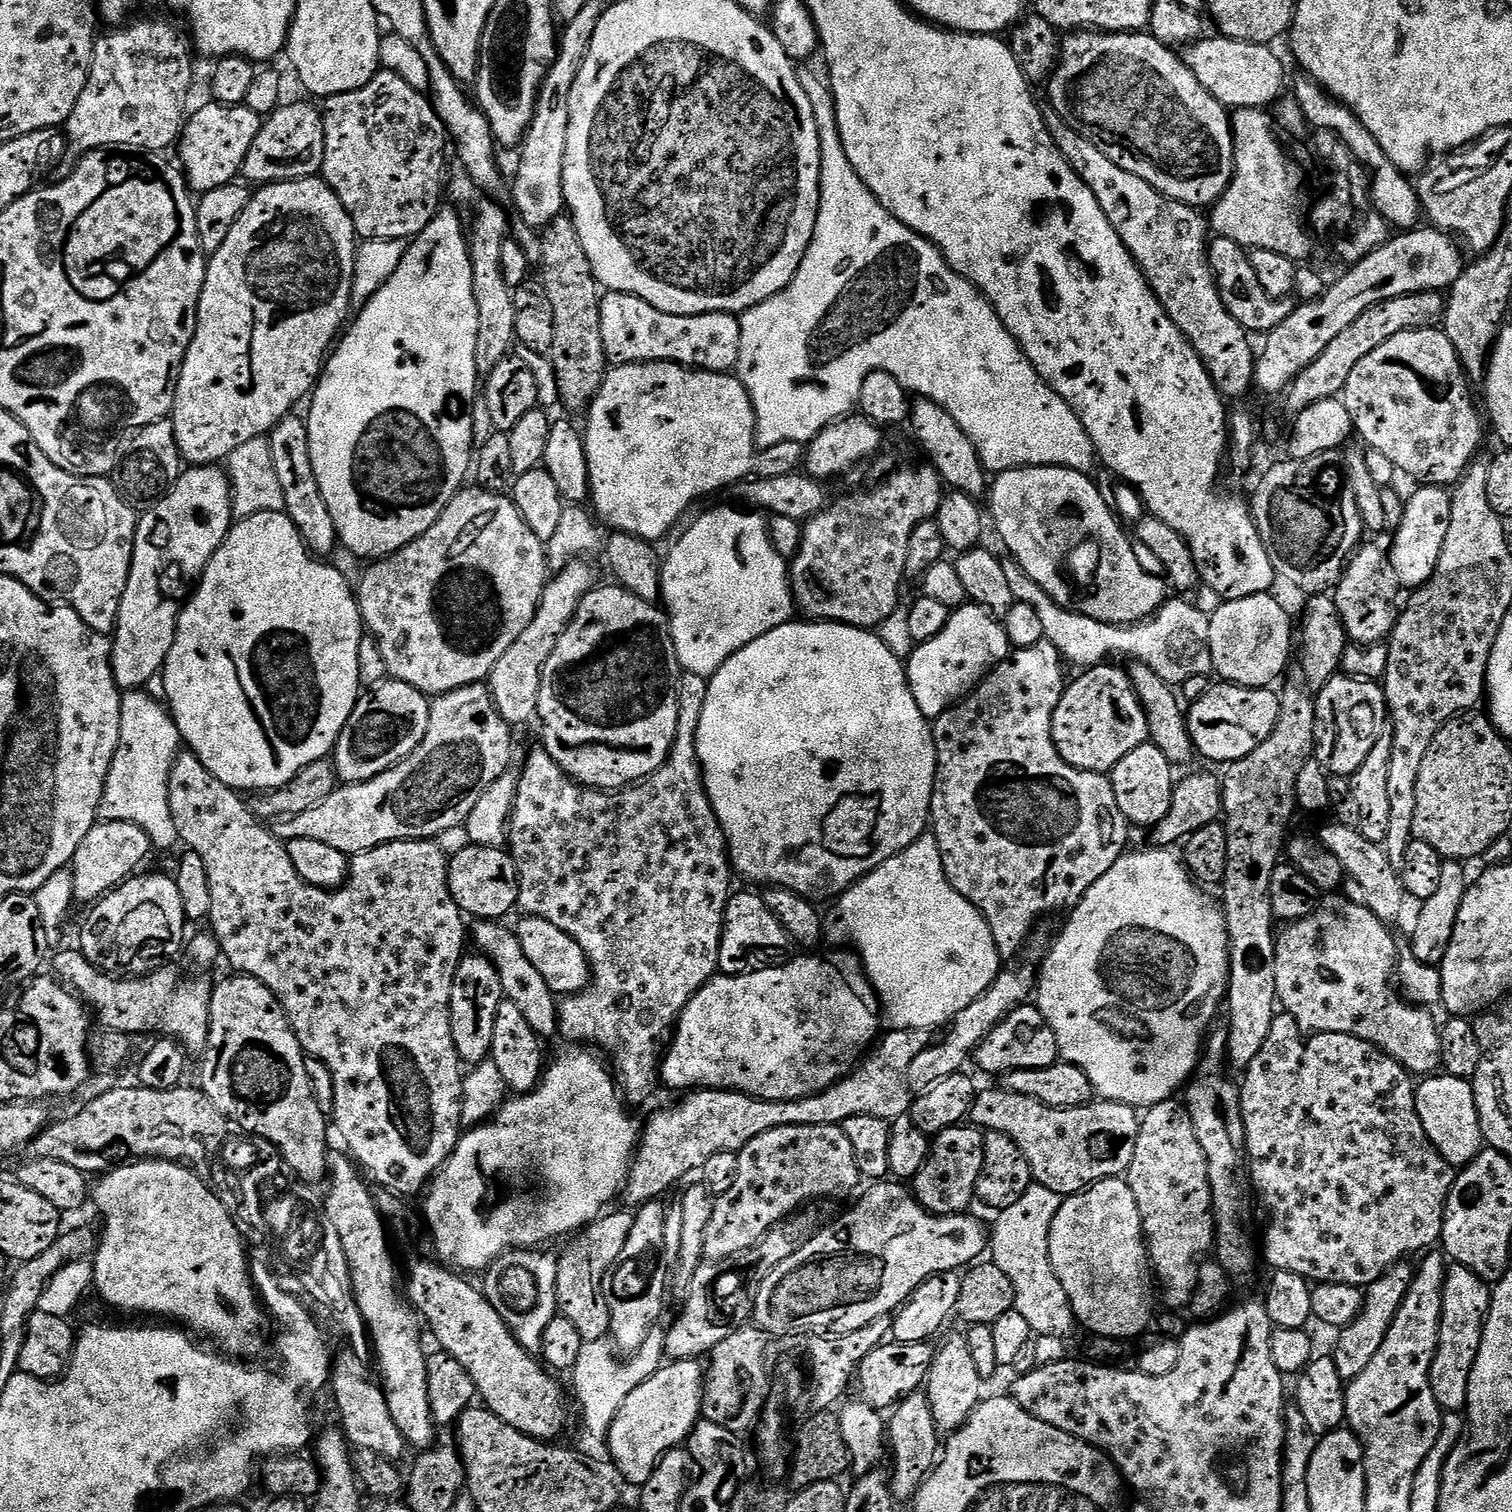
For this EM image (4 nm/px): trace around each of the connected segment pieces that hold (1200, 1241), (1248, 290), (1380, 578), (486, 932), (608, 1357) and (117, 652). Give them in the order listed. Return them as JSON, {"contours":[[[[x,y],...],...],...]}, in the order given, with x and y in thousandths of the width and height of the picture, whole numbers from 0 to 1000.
{"contours":[[[[776,726],[770,728],[768,730],[764,730],[763,732],[759,733],[756,736],[754,742],[754,749],[753,750],[753,758],[750,761],[750,769],[747,769],[745,776],[745,780],[747,787],[750,790],[750,795],[753,795],[753,803],[757,809],[757,821],[759,824],[759,832],[761,838],[763,839],[764,846],[770,851],[770,860],[773,866],[783,866],[783,864],[788,863],[791,858],[791,851],[794,850],[794,837],[797,835],[796,831],[802,827],[804,821],[804,802],[802,801],[802,788],[800,787],[800,776],[799,776],[799,767],[798,763],[795,763],[795,757],[792,756],[792,750],[790,750],[787,737],[782,729],[780,730],[780,727]]],[[[804,156],[800,161],[800,171],[810,204],[816,208],[816,210],[826,221],[841,220],[854,207],[855,202],[852,198],[843,198],[840,197],[840,194],[837,194],[837,192],[835,192],[835,188],[829,181],[826,167],[820,164],[819,160],[813,160],[813,157]]],[[[904,360],[897,364],[892,371],[892,375],[889,376],[889,382],[882,390],[882,396],[892,424],[905,429],[909,426],[916,425],[921,420],[927,404],[927,390],[918,370],[918,365],[910,360]]],[[[317,610],[314,612],[315,614],[315,624],[318,630],[325,635],[325,638],[329,642],[331,649],[333,653],[333,658],[339,661],[340,664],[343,665],[343,668],[345,668],[345,671],[348,671],[348,676],[351,676],[351,679],[358,687],[362,685],[367,686],[368,685],[369,669],[368,669],[368,664],[364,654],[362,653],[361,649],[358,647],[358,644],[353,640],[353,637],[348,634],[348,630],[345,628],[341,618],[337,618],[331,622],[331,612],[328,610]]],[[[432,880],[427,888],[417,897],[416,902],[410,902],[411,897],[402,888],[388,888],[385,890],[385,896],[382,896],[382,901],[378,905],[377,912],[381,920],[381,926],[384,928],[384,937],[386,938],[386,944],[397,954],[401,953],[402,946],[414,925],[425,917],[440,901],[439,884]]],[[[127,308],[120,312],[119,315],[110,327],[92,342],[87,364],[86,382],[81,393],[81,401],[78,403],[77,417],[74,424],[74,445],[80,456],[93,456],[108,441],[108,437],[115,427],[116,412],[122,394],[122,384],[129,384],[135,380],[139,369],[147,361],[155,346],[155,326],[153,317],[146,308]]]]}

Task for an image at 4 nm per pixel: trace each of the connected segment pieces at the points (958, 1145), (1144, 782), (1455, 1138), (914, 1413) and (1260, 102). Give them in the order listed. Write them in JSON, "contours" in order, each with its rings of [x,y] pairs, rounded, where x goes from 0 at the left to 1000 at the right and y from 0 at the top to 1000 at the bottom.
{"contours":[[[[640,743],[626,746],[616,754],[616,760],[612,771],[602,781],[604,792],[618,804],[634,804],[640,802],[646,794],[647,779],[651,771],[651,749]]],[[[761,491],[753,493],[753,496],[747,496],[739,507],[737,507],[734,511],[734,515],[737,520],[737,528],[739,528],[739,536],[746,542],[747,546],[751,545],[757,549],[761,549],[775,535],[775,522],[776,521],[776,505]]],[[[948,710],[940,714],[937,720],[937,733],[946,755],[961,773],[968,772],[980,761],[978,731],[972,715],[957,710]]],[[[610,920],[602,922],[596,926],[589,937],[587,940],[587,952],[589,953],[589,966],[590,963],[591,974],[589,974],[590,988],[593,993],[603,993],[608,987],[611,979],[618,972],[623,962],[623,948],[619,944],[615,927]]],[[[806,22],[785,30],[782,32],[783,43],[795,54],[795,57],[806,68],[813,73],[835,71],[843,69],[849,58],[849,42],[837,29],[814,26]]]]}

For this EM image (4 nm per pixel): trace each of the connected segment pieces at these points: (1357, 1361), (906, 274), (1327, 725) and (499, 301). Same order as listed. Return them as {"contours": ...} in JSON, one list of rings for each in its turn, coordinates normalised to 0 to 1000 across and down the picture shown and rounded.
{"contours":[[[[931,835],[923,836],[914,845],[905,849],[902,854],[902,863],[898,872],[890,878],[886,879],[884,884],[886,884],[884,886],[884,894],[880,895],[880,898],[885,903],[885,909],[890,914],[898,911],[898,909],[901,909],[901,906],[906,903],[909,896],[911,896],[914,888],[917,888],[917,882],[934,851],[935,839],[933,837]]],[[[537,52],[531,55],[533,65],[536,65],[536,70],[538,70],[538,81],[542,87],[542,138],[538,149],[538,157],[530,171],[530,176],[525,181],[525,184],[515,194],[512,194],[507,200],[499,202],[495,206],[489,210],[491,218],[491,229],[489,236],[486,242],[488,251],[493,255],[500,272],[500,292],[503,296],[515,295],[515,292],[528,292],[534,294],[542,288],[546,282],[558,278],[568,268],[570,261],[570,253],[575,247],[585,246],[591,250],[601,260],[606,263],[616,265],[623,269],[639,284],[639,290],[644,292],[648,304],[654,313],[661,313],[667,312],[669,310],[707,310],[711,312],[722,313],[722,309],[726,309],[726,302],[725,296],[721,292],[716,279],[712,276],[712,272],[696,257],[692,252],[684,245],[684,242],[677,236],[677,232],[673,226],[665,218],[660,208],[656,204],[656,201],[652,198],[650,193],[646,192],[642,186],[636,184],[624,172],[624,169],[616,159],[607,155],[599,148],[595,148],[591,142],[589,142],[578,131],[578,128],[567,118],[565,110],[562,110],[562,104],[560,104],[560,97],[557,97],[557,91],[554,86],[553,77],[553,68],[550,64],[550,60],[547,52]]],[[[884,446],[880,448],[880,451],[877,451],[876,455],[872,456],[870,464],[870,494],[869,502],[881,513],[894,515],[901,507],[901,504],[903,504],[906,496],[909,496],[909,493],[911,493],[911,491],[916,489],[919,474],[915,454],[909,450],[899,450],[897,447]]],[[[325,131],[318,132],[315,144],[311,148],[311,166],[312,168],[312,183],[313,197],[316,202],[316,224],[313,226],[313,242],[318,249],[323,249],[339,232],[342,227],[340,218],[340,192],[335,189],[332,184],[332,163],[337,153],[337,143],[334,136]]]]}

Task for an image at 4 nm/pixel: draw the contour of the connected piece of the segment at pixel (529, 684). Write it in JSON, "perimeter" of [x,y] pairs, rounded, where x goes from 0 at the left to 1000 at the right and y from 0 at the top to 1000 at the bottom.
{"perimeter":[[[384,369],[380,370],[363,383],[351,414],[348,414],[348,417],[343,419],[340,427],[337,427],[337,430],[335,430],[332,435],[329,435],[327,443],[323,446],[321,452],[325,458],[325,464],[327,464],[331,474],[337,480],[355,476],[356,456],[358,456],[358,443],[361,440],[361,435],[364,435],[366,427],[369,427],[369,422],[372,422],[372,419],[376,416],[384,396],[395,388],[394,377],[386,372],[389,372]]]}

